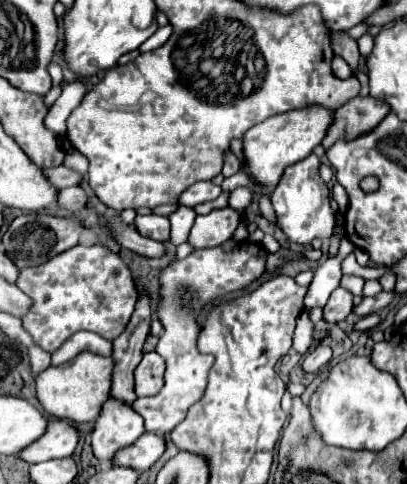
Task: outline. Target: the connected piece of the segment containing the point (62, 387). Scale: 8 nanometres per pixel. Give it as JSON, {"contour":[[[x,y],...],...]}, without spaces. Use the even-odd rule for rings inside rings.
{"contour":[[[79,352],[73,360],[61,366],[49,366],[37,376],[37,398],[43,410],[51,416],[71,422],[91,422],[99,416],[101,406],[109,398],[111,372],[115,364],[111,356],[101,356],[93,352]]]}

